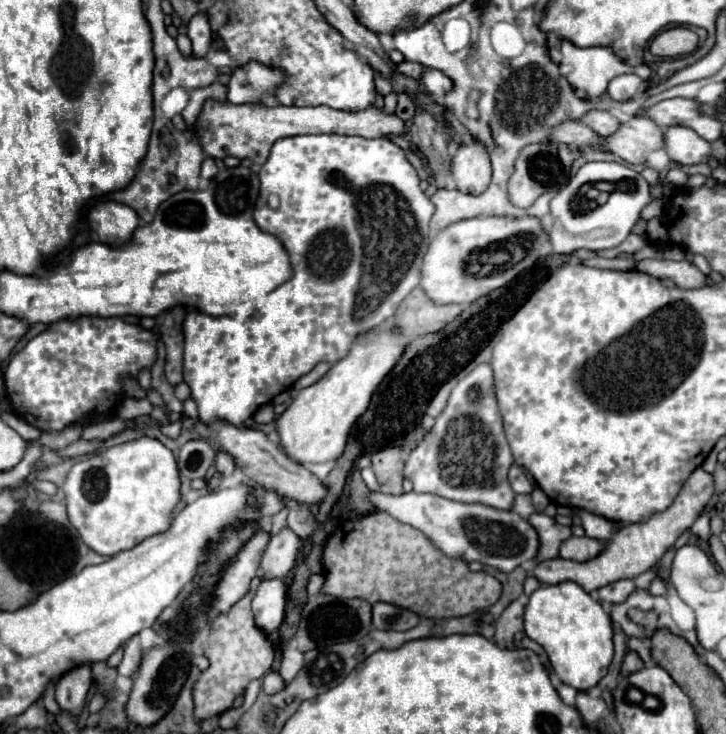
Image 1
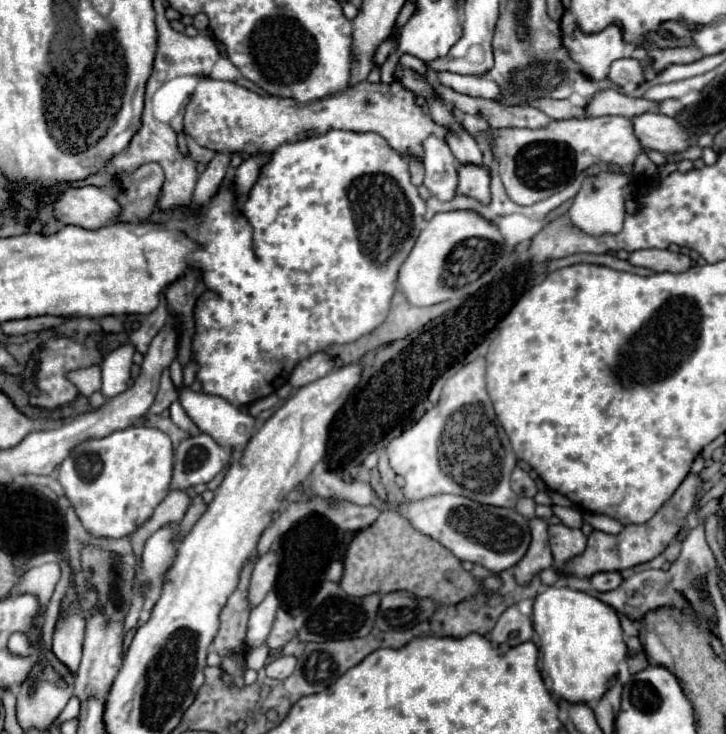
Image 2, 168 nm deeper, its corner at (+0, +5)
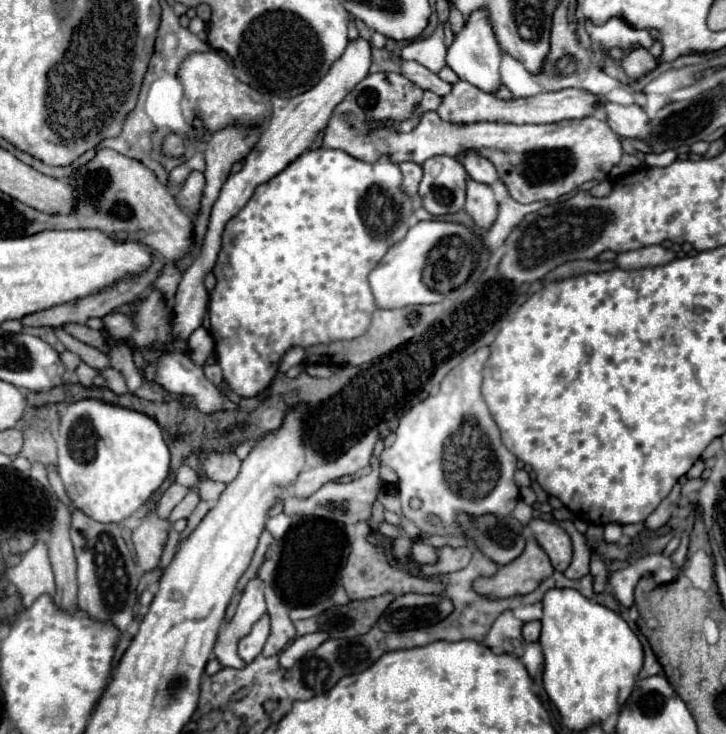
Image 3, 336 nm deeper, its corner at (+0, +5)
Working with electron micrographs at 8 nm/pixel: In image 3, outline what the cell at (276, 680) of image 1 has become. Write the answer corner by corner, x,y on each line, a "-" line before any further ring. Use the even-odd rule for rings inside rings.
311,633
311,635
303,635
303,637
297,637
285,651
281,651
279,655
279,665
283,669
289,669
293,667
305,653
317,649
317,645
321,645
321,641
325,641
325,633

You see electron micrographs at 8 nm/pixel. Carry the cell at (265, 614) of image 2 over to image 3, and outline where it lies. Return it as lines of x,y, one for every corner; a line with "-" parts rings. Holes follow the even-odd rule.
265,613
253,627
251,631
239,639
239,657
247,663
251,663
263,649
267,637
269,637
269,631
271,631
271,619
269,619
269,613

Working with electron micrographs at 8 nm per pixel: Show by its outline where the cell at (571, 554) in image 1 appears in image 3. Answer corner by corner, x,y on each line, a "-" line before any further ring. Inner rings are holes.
533,519
529,523
537,543
549,555
555,571
565,571
573,559
573,545
571,537
561,529
557,523
547,523
543,519

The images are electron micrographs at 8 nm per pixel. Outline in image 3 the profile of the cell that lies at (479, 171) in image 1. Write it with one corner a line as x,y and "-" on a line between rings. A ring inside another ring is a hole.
469,179
465,211
475,219
479,227
489,227
497,219
497,201
489,185

